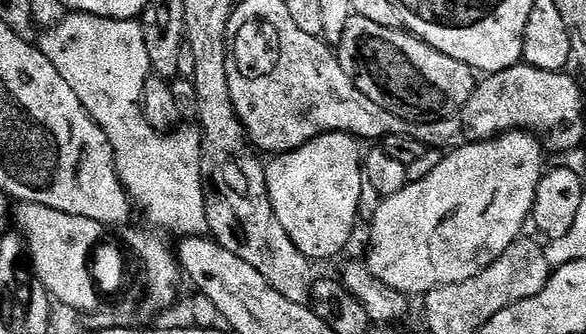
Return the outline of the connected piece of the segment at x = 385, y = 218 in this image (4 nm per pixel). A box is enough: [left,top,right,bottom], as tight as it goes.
[368,130,544,297]

